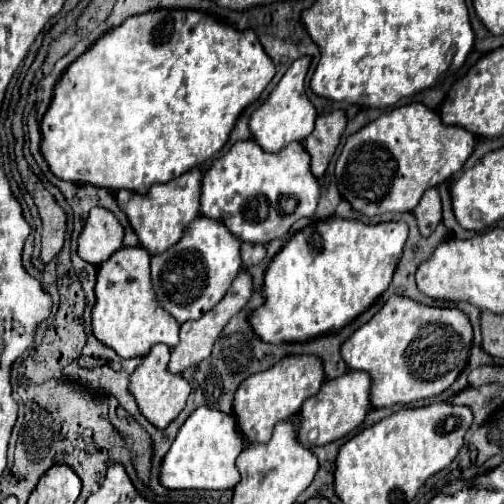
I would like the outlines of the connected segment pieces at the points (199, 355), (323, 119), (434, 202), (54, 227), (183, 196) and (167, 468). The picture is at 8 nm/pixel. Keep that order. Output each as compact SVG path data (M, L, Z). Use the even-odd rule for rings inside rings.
M242 271L234 283L230 285L228 293L224 295L224 299L214 307L210 309L208 313L204 313L198 321L186 321L182 327L180 327L180 343L172 349L172 357L170 357L170 363L168 363L168 369L172 373L182 373L184 369L192 367L192 365L198 365L200 361L204 361L206 357L210 357L212 353L212 347L214 347L214 341L218 339L218 335L222 333L222 329L226 327L226 323L250 301L252 297L252 275L248 271Z
M338 109L328 115L320 115L316 119L314 131L304 139L304 147L312 157L310 169L314 177L322 177L322 173L326 171L346 125L348 125L348 117L344 109Z
M428 189L424 193L422 201L414 209L414 215L416 215L416 221L418 221L420 233L424 237L430 237L430 233L434 233L434 229L442 221L442 201L440 201L440 195L438 195L438 189Z
M44 195L38 201L38 213L42 217L42 263L48 263L56 257L64 245L66 237L66 213L54 201L52 195Z
M192 169L170 183L150 187L148 193L134 193L128 189L116 193L118 205L128 215L142 247L148 249L152 255L164 253L166 249L176 245L176 241L182 239L182 233L190 225L190 221L194 221L200 215L202 175L204 173L200 169Z
M198 407L178 429L160 469L160 483L168 489L232 489L240 481L236 459L244 449L244 435L234 415Z

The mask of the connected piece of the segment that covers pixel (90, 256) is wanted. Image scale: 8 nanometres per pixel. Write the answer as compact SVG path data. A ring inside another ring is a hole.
M94 207L84 223L84 231L78 241L78 255L92 263L100 265L114 251L122 247L124 227L108 209Z

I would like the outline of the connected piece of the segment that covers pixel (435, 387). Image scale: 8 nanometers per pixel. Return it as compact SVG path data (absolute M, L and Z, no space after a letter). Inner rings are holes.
M392 295L366 325L362 325L342 345L340 353L348 369L368 371L372 375L372 391L370 391L372 405L392 407L396 403L412 403L446 391L462 373L462 369L468 365L470 349L472 349L472 327L464 311L456 307L428 307L414 299Z

